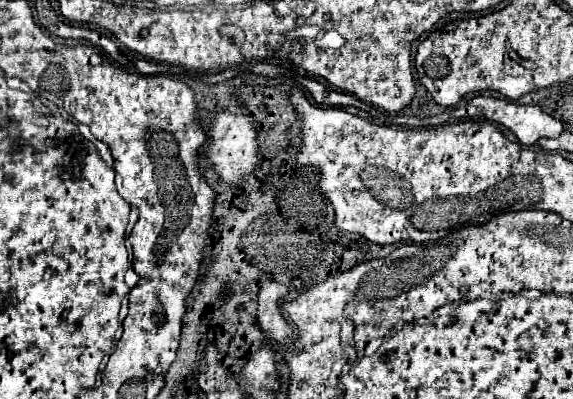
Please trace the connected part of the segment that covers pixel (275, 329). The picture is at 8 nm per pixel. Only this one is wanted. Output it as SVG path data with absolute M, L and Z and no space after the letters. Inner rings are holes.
M264 283L258 293L258 323L262 331L270 333L272 339L278 343L284 343L290 333L288 323L282 319L280 313L280 303L288 295L288 287L282 283Z

